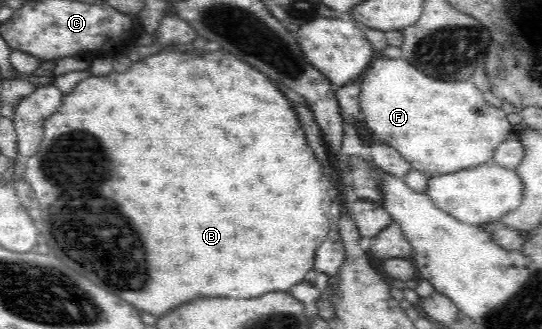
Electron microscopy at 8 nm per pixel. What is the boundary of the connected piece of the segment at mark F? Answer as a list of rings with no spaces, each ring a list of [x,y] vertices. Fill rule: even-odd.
[[[381,56],[366,68],[359,78],[360,114],[364,126],[372,132],[374,140],[385,142],[395,148],[414,170],[420,170],[430,177],[441,174],[452,174],[458,170],[466,170],[472,166],[480,166],[492,161],[494,150],[508,136],[515,133],[515,128],[506,119],[507,114],[492,98],[485,96],[472,82],[440,82],[422,72],[418,72],[412,64],[402,57],[392,59]]]

